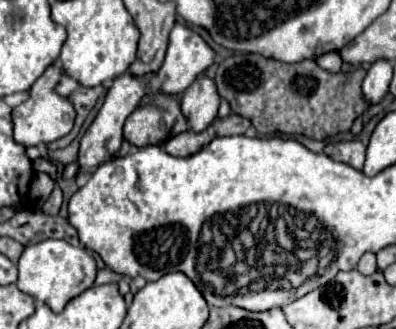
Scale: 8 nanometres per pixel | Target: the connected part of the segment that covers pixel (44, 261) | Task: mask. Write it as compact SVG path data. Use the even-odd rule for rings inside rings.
M44 240L40 244L30 244L24 248L18 262L16 286L24 294L46 302L54 312L62 312L72 298L80 296L94 284L96 272L96 260L84 246L64 244L64 240Z

